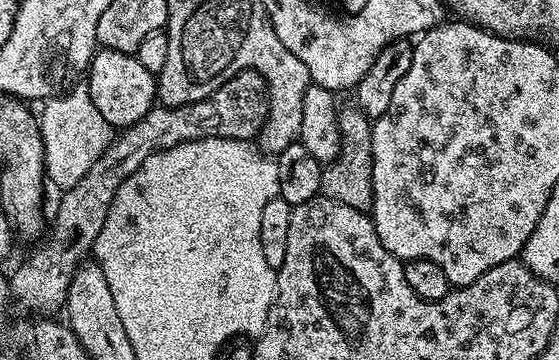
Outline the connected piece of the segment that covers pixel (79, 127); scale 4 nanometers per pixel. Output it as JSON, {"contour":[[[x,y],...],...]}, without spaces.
{"contour":[[[70,89],[55,98],[44,99],[45,106],[39,110],[39,125],[41,139],[45,149],[45,173],[48,181],[61,186],[62,191],[67,191],[95,164],[95,160],[109,147],[111,141],[111,127],[103,116],[99,116],[99,108],[91,100],[88,89]]]}

